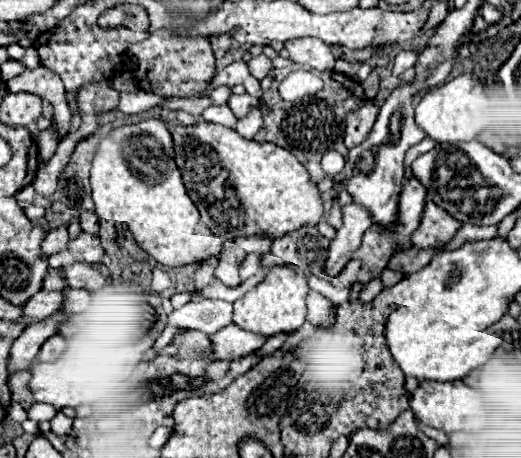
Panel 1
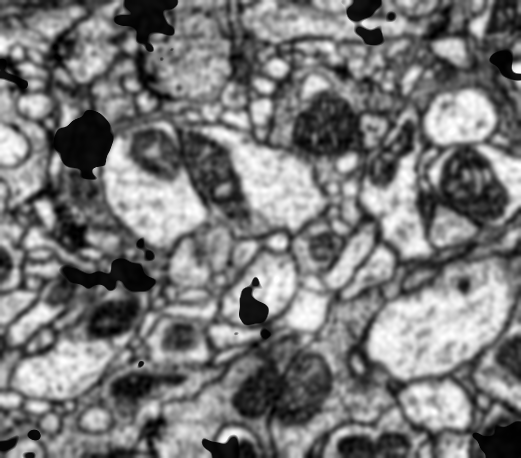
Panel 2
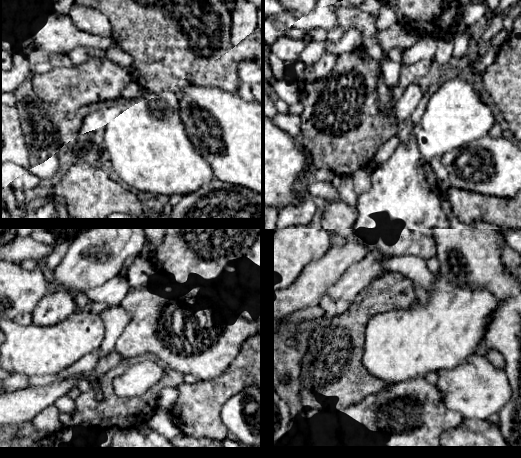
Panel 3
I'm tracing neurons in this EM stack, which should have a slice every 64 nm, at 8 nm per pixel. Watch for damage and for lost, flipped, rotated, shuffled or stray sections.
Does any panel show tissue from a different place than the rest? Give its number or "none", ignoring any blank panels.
none

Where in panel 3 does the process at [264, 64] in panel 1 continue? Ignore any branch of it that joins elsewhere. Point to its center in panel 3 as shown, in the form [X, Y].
[289, 50]

